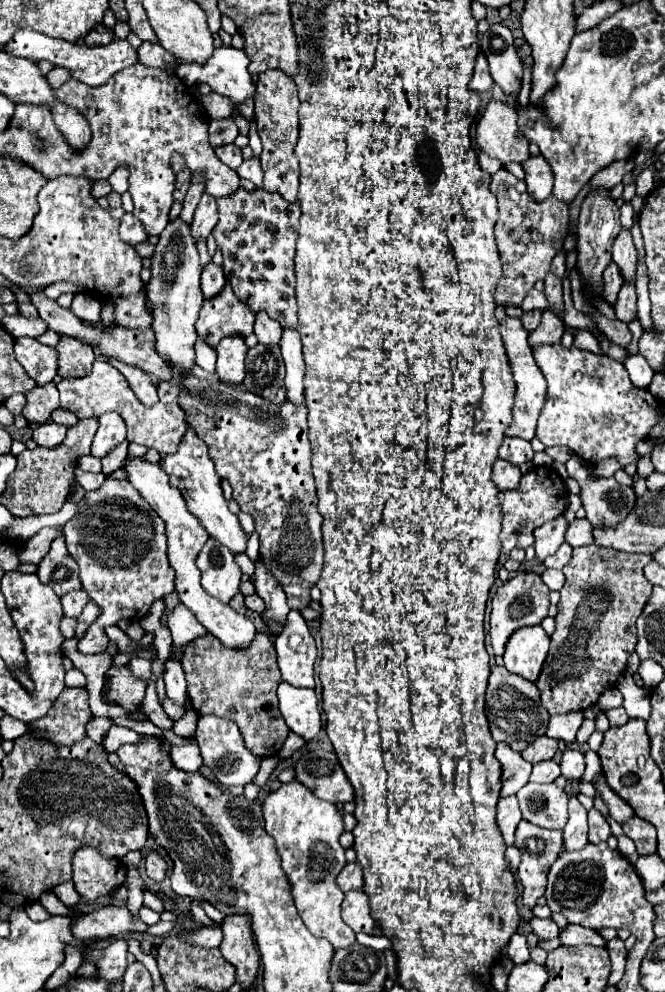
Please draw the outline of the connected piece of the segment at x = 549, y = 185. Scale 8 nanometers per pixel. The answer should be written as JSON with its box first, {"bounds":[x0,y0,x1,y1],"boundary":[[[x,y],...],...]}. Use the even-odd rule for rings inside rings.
{"bounds":[523,156,553,202],"boundary":[[[531,156],[523,164],[523,170],[527,172],[525,182],[527,182],[529,194],[537,202],[547,200],[551,196],[551,190],[553,190],[553,174],[551,174],[551,166],[545,162],[545,158],[543,156]]]}

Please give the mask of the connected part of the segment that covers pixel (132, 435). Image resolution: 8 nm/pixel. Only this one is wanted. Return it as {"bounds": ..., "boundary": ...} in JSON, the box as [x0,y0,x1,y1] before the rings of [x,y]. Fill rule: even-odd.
{"bounds":[57,360,185,454],"boundary":[[[95,360],[93,372],[85,378],[75,380],[61,380],[57,384],[57,390],[61,394],[61,408],[73,410],[77,418],[89,418],[89,416],[101,416],[103,412],[119,412],[123,420],[127,422],[127,438],[131,442],[143,444],[147,448],[155,448],[165,454],[173,454],[177,450],[177,444],[181,442],[181,436],[185,434],[185,412],[179,408],[179,404],[157,404],[153,408],[145,408],[139,404],[137,396],[127,384],[127,378],[113,368],[107,360]]]}

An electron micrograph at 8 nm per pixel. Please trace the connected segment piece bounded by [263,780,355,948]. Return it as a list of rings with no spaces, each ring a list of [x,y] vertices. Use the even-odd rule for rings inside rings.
[[[293,780],[289,784],[281,784],[279,790],[271,792],[263,800],[263,816],[265,816],[265,830],[267,830],[269,836],[273,836],[275,844],[277,844],[277,852],[281,856],[283,870],[289,876],[289,882],[291,882],[291,888],[293,888],[297,910],[299,910],[303,922],[307,924],[309,932],[315,934],[315,936],[327,938],[335,948],[351,948],[355,944],[355,932],[341,918],[343,892],[335,884],[337,872],[341,872],[341,868],[347,862],[345,860],[345,850],[339,844],[339,836],[343,834],[343,814],[341,814],[341,810],[337,806],[313,796],[313,792],[309,792],[309,788],[305,788],[305,784]]]

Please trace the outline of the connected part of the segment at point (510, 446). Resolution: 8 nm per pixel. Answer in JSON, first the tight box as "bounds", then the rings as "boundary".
{"bounds":[499,436,533,466],"boundary":[[[507,436],[503,440],[503,446],[499,448],[499,458],[507,460],[507,462],[511,462],[515,466],[521,466],[525,462],[531,462],[533,448],[531,448],[531,444],[527,440],[521,440],[517,436],[513,436],[513,438]]]}

